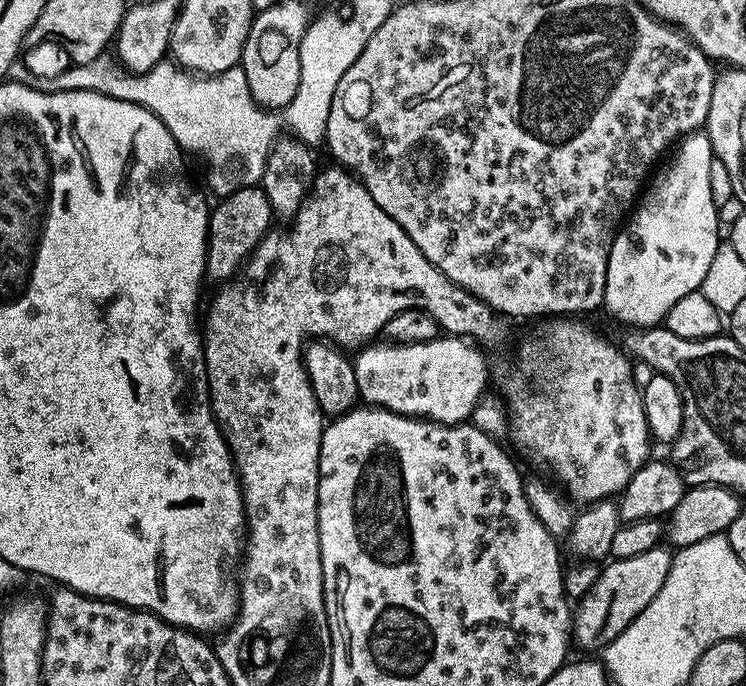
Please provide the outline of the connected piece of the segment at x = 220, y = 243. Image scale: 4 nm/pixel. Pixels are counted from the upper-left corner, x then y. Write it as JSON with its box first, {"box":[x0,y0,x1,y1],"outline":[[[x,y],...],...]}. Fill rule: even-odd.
{"box":[204,186,274,282],"outline":[[[260,186],[237,187],[219,203],[217,208],[215,205],[211,209],[208,217],[208,248],[204,262],[207,279],[215,282],[230,280],[239,272],[240,265],[251,256],[274,221],[271,204]]]}

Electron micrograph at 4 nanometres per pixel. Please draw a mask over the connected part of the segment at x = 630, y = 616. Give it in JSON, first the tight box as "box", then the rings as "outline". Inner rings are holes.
{"box":[571,546,673,649],"outline":[[[657,546],[637,556],[612,558],[600,568],[598,578],[586,594],[575,601],[572,613],[571,635],[584,648],[603,649],[610,643],[662,590],[662,582],[666,582],[666,574],[670,574],[670,562],[673,549],[668,546]]]}

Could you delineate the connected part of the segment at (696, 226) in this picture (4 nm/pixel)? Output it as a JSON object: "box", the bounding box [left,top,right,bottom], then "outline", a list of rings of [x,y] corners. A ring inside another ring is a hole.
{"box":[604,131,722,330],"outline":[[[707,131],[691,132],[685,136],[675,145],[671,156],[672,161],[669,162],[660,185],[652,189],[649,187],[643,193],[642,199],[617,232],[610,250],[604,308],[614,319],[629,324],[627,327],[632,330],[663,325],[664,316],[670,306],[674,306],[674,302],[686,298],[686,294],[698,292],[706,278],[706,270],[710,270],[710,262],[722,242],[720,213],[710,190],[710,170],[714,157]]]}

